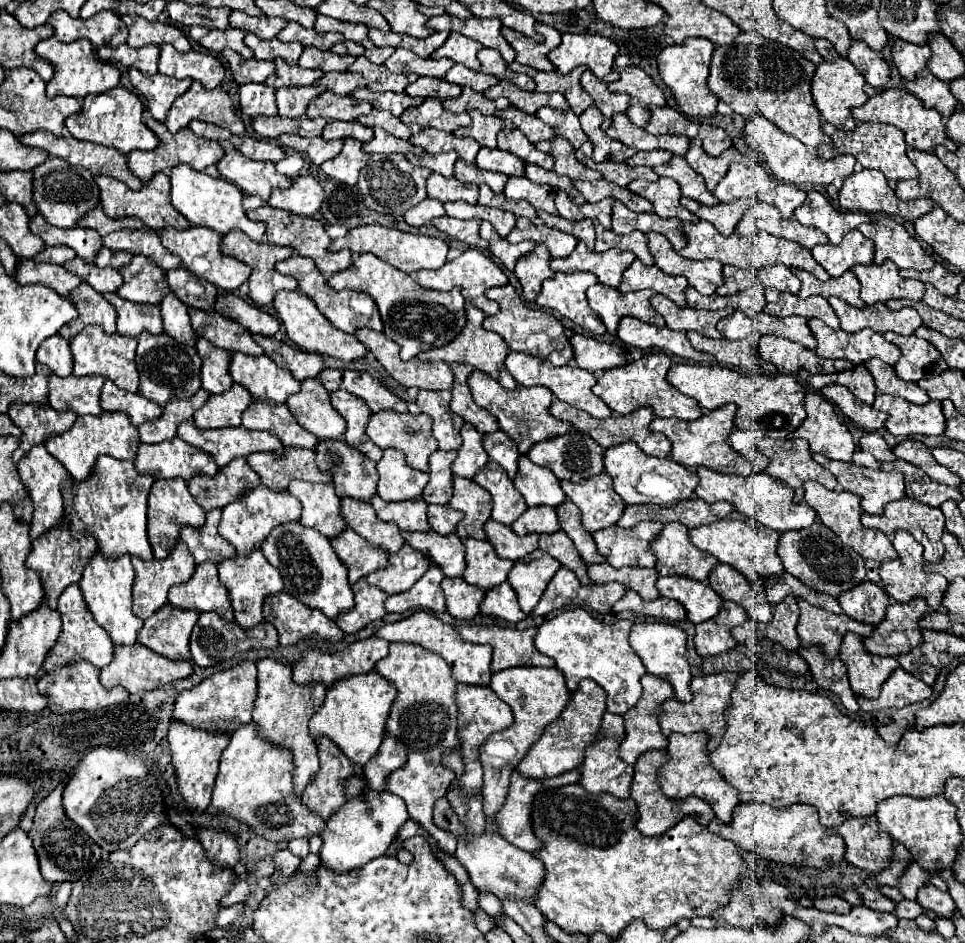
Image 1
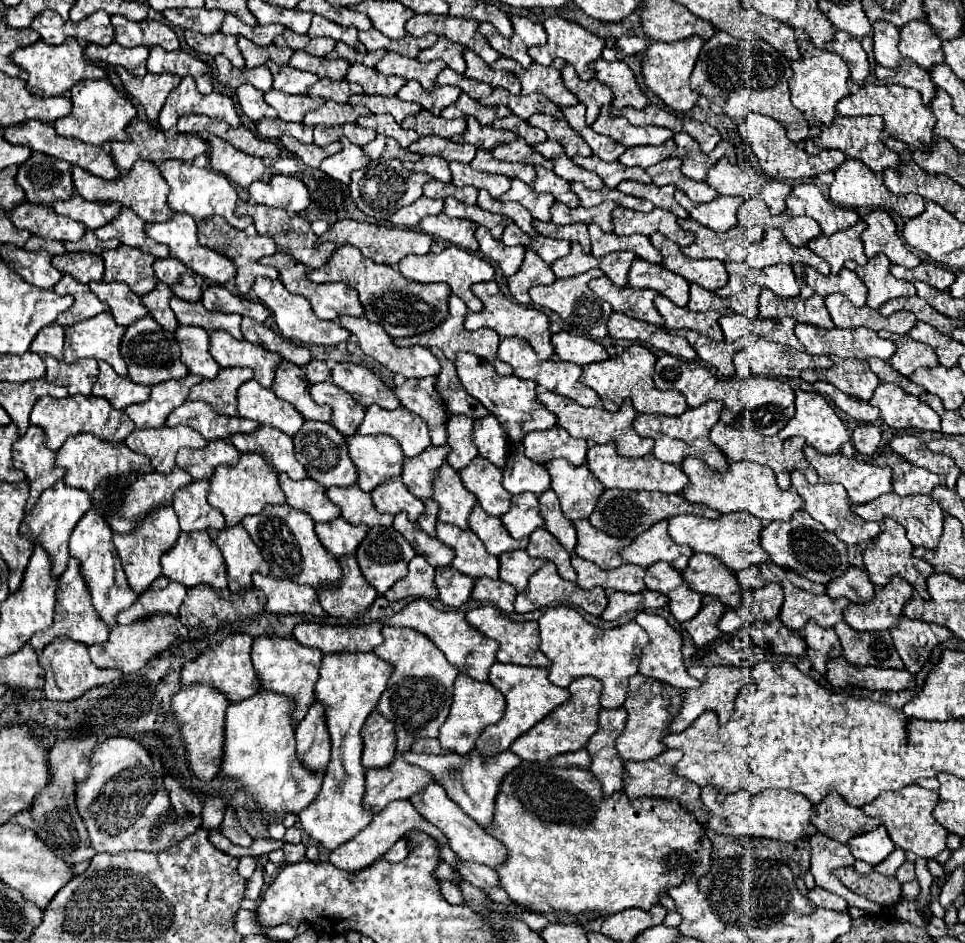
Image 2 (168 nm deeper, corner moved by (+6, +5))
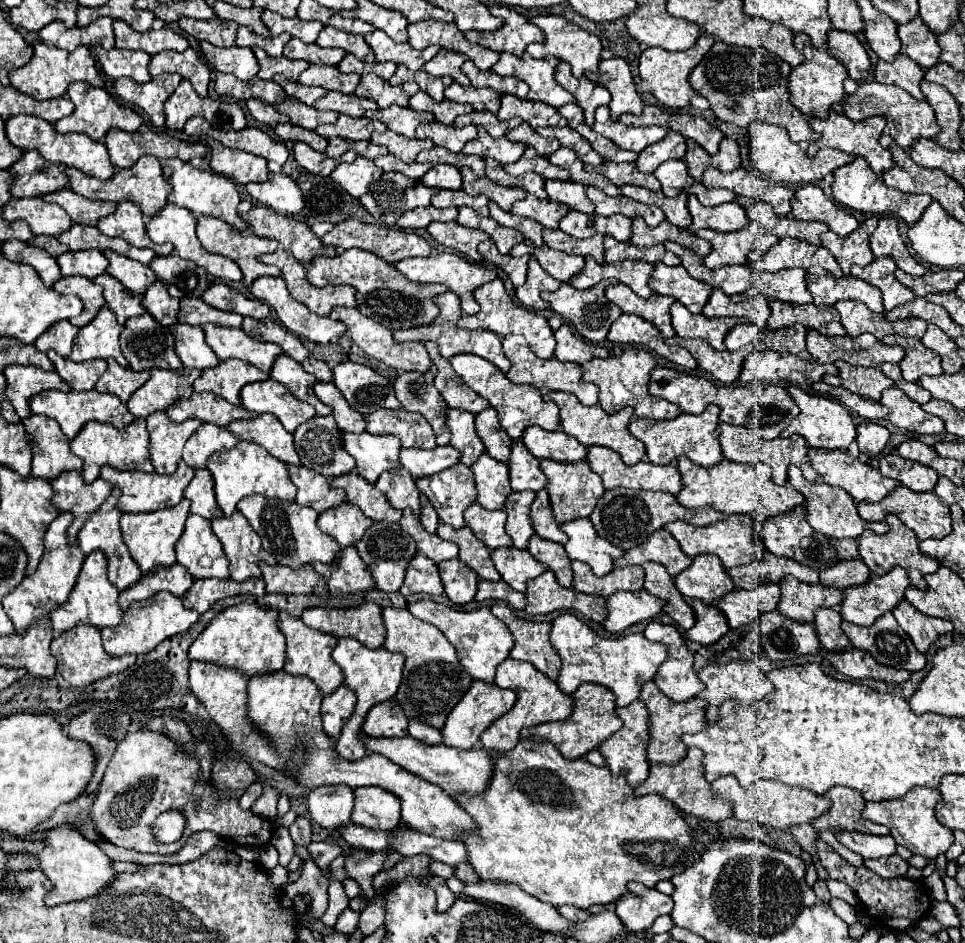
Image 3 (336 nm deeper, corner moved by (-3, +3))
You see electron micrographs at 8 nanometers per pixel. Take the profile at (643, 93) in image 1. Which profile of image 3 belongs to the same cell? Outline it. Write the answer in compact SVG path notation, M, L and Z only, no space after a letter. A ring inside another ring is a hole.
M612 57L608 61L600 61L598 75L594 77L594 81L606 87L612 95L612 101L610 101L612 119L618 119L622 113L640 115L640 111L644 109L644 103L636 91L630 67L624 59Z

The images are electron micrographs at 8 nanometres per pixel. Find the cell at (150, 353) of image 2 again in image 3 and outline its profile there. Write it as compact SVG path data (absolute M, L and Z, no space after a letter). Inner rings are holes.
M148 313L126 321L120 345L134 371L150 371L152 367L178 371L182 367L180 357L174 351L170 329L162 327Z

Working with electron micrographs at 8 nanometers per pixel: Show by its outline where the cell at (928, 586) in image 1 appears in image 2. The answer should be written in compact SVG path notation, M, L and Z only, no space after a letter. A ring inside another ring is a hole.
M883 519L883 525L881 525L881 533L867 545L867 549L863 551L863 563L867 563L867 573L869 573L869 579L875 583L875 585L885 585L889 581L889 577L897 575L905 581L909 581L909 585L915 589L915 595L919 595L921 599L927 599L927 587L925 587L925 581L929 575L935 573L935 569L923 561L923 559L915 559L913 557L913 545L909 543L909 539L905 537L905 529L893 521L893 519Z

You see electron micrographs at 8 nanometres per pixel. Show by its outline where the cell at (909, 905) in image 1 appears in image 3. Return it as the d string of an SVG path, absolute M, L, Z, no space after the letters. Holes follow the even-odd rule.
M832 898L830 903L832 910L848 925L857 921L857 914L855 908L850 904L839 898Z

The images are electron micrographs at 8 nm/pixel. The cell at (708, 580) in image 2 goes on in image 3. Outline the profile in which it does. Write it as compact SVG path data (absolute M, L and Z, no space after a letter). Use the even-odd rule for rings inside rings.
M716 555L694 557L692 565L684 569L674 579L674 583L684 597L700 599L708 605L718 603L720 597L736 589L732 577L728 577L726 569L722 567L720 559L716 559Z

